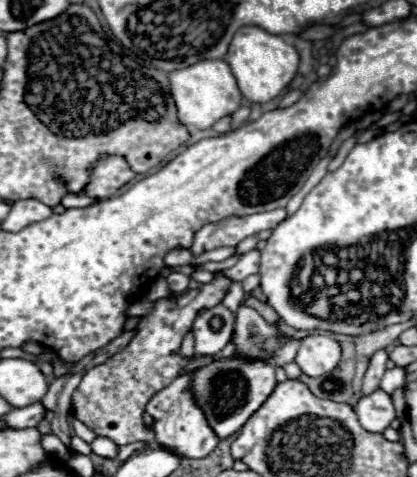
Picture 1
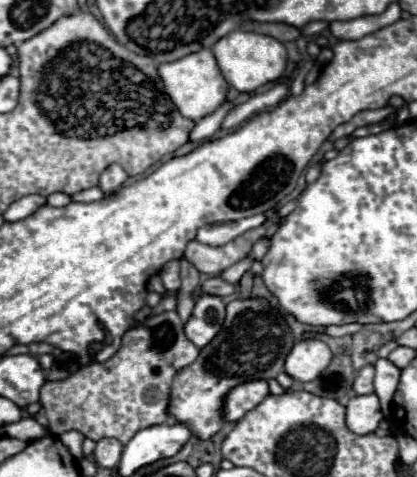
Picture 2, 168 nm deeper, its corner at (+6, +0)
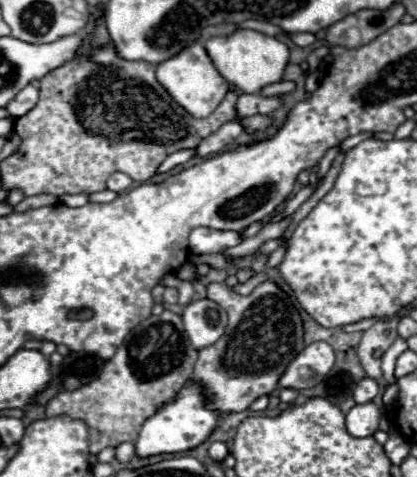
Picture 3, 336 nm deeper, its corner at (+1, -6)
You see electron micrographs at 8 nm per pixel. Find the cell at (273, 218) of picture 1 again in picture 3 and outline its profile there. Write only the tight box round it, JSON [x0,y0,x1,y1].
[189,227,241,255]

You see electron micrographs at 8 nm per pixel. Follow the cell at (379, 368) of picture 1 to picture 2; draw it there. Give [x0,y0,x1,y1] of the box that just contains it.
[354,365,374,395]

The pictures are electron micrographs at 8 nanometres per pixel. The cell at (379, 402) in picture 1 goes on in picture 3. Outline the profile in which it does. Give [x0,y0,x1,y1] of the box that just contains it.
[345,403,381,437]

